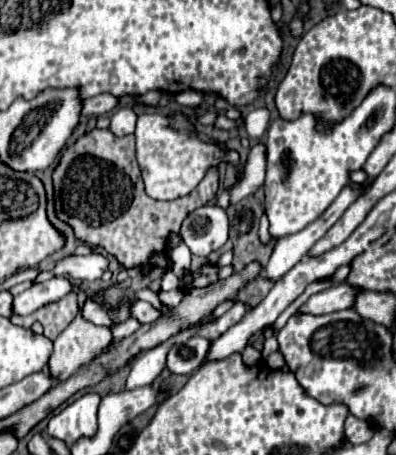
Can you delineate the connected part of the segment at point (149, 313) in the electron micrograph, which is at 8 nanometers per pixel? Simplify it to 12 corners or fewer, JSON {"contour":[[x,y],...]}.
{"contour":[[136,300],[130,306],[130,316],[140,324],[154,322],[168,312],[152,308],[144,300]]}

